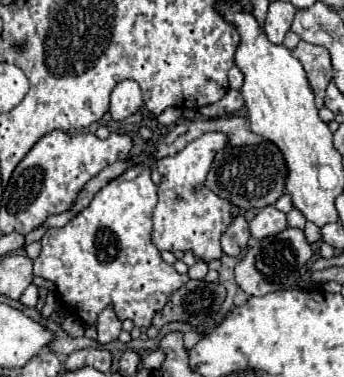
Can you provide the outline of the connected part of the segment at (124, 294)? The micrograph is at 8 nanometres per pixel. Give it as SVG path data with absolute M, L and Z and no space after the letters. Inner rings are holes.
M145 165L129 167L123 175L103 187L87 209L77 213L65 227L47 229L41 239L43 249L33 263L33 275L53 281L61 303L75 305L75 315L87 327L97 323L99 313L105 307L113 307L119 321L131 319L135 327L149 329L155 313L165 307L169 295L189 281L187 275L179 275L173 265L167 265L161 259L161 253L151 241L151 213L157 203L157 185L149 175L151 171Z

